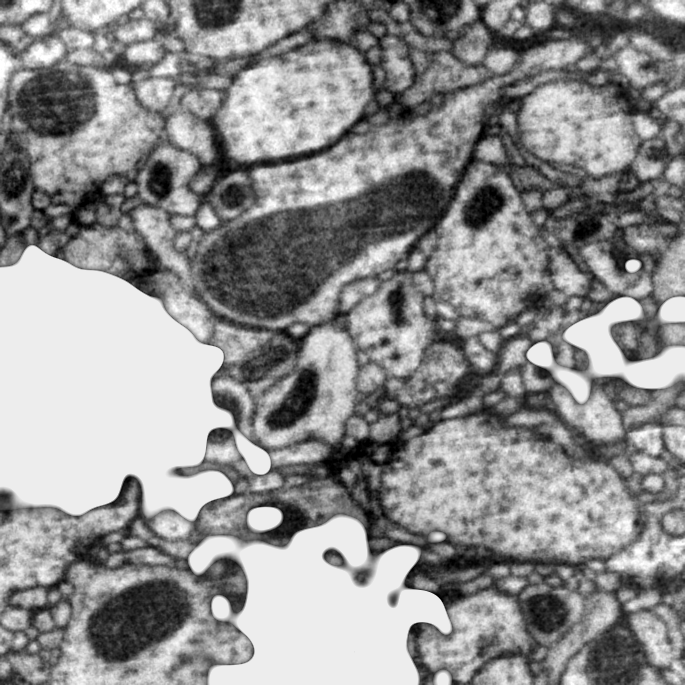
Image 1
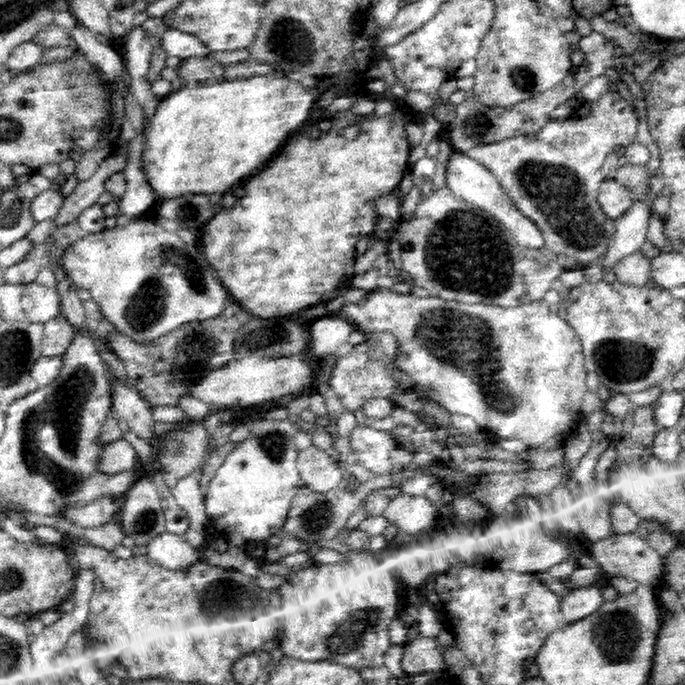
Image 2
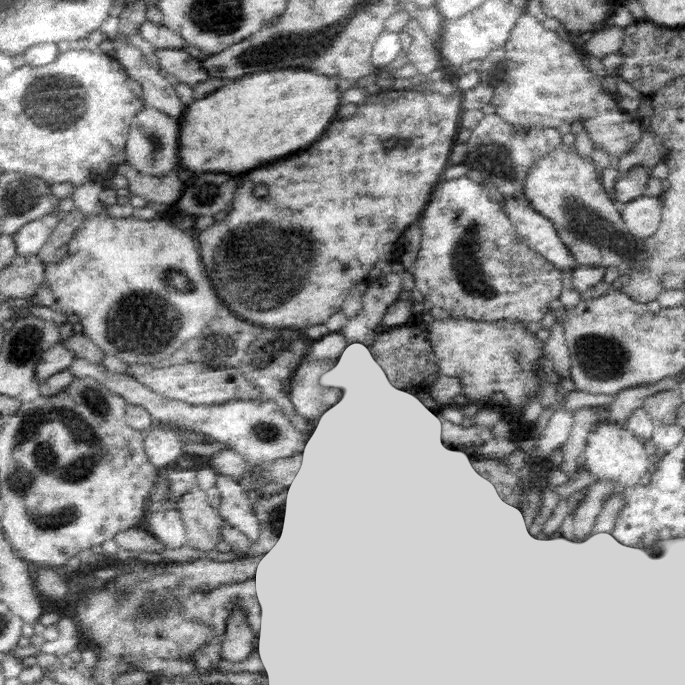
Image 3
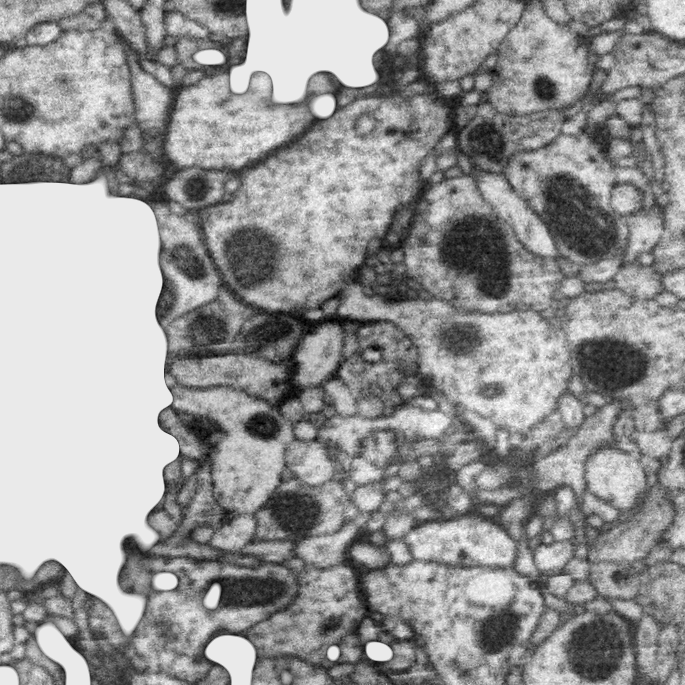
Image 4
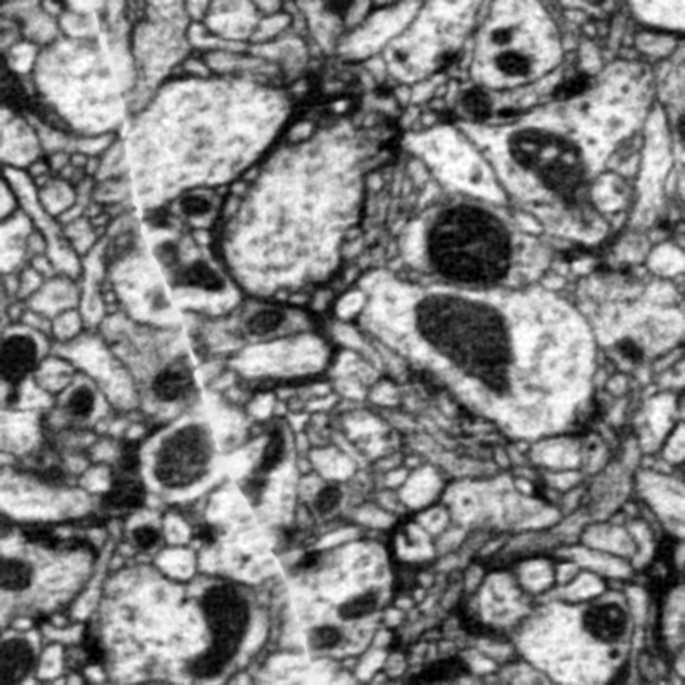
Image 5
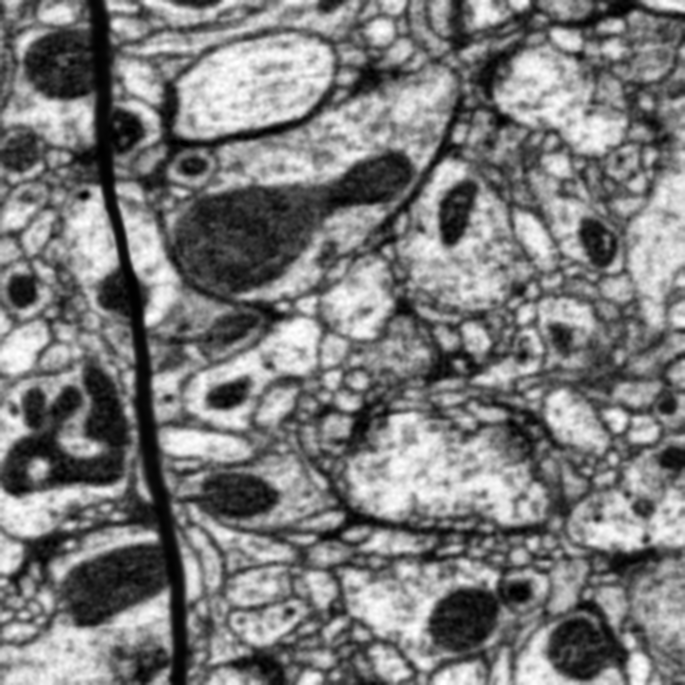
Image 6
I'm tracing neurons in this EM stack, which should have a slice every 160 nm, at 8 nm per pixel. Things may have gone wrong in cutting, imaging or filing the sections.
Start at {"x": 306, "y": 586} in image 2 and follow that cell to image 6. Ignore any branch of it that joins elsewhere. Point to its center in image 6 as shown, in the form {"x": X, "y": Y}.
{"x": 263, "y": 629}

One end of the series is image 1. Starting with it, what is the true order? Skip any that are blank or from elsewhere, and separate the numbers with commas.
1, 6, 3, 4, 2, 5

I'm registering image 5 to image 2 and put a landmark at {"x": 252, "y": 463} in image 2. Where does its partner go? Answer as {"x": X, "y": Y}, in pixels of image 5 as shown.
{"x": 254, "y": 453}

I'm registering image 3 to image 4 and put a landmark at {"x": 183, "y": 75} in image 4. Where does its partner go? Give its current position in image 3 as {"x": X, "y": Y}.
{"x": 177, "y": 90}

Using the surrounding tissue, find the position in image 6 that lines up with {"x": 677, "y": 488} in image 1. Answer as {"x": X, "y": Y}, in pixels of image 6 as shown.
{"x": 647, "y": 479}

